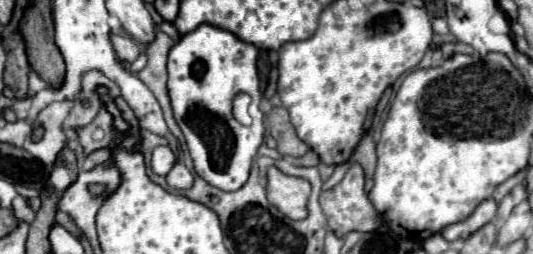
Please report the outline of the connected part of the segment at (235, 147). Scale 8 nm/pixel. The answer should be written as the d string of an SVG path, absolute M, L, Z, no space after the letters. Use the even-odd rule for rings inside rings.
M203 23L195 31L183 35L169 51L167 89L175 121L185 135L197 175L223 191L235 191L245 185L253 157L263 143L257 55L259 49L255 45L245 43L231 31L209 23ZM237 93L249 93L253 97L251 127L243 127L231 115L231 101Z

